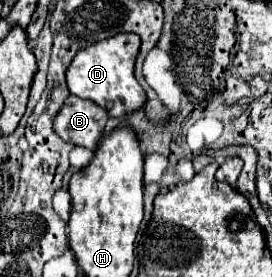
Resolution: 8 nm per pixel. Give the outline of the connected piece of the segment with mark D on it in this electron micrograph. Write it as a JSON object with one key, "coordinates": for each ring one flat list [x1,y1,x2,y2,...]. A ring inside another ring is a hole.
{"coordinates":[[133,32,117,34,113,38,95,42,79,50,65,72,69,92,99,104,101,108,107,110,111,118,121,118,127,112,139,110,145,104,145,92,133,74,137,52,139,52,139,36]]}

